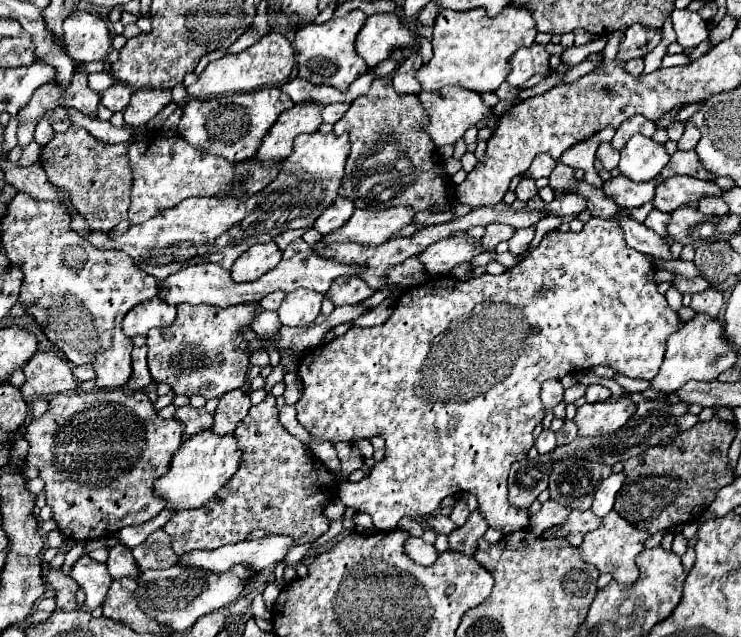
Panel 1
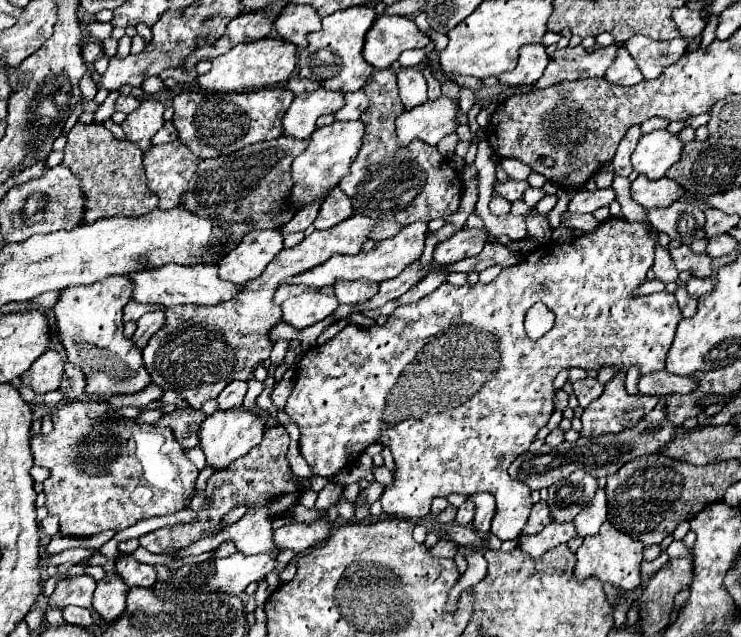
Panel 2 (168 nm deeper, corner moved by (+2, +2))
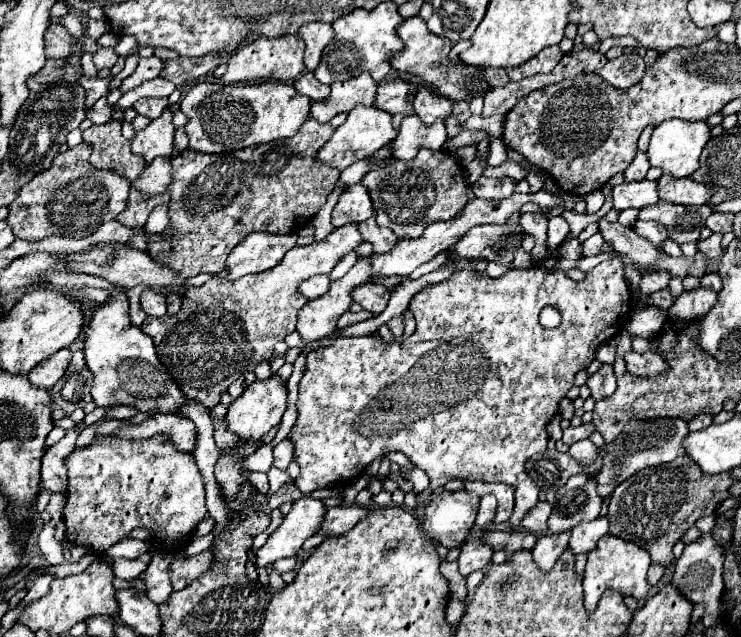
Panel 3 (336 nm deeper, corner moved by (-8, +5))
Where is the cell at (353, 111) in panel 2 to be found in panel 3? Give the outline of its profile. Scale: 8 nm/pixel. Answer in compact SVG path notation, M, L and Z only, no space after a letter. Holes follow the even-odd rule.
M406 80L382 82L382 84L378 84L374 108L390 112L390 114L398 114L398 112L402 112L404 116L414 114L414 108L406 98L408 98L408 94L416 94L416 90L418 90L418 86L410 84Z

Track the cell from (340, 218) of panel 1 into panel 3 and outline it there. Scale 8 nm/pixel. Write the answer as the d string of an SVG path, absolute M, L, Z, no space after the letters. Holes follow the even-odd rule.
M354 184L340 194L338 204L332 210L332 226L338 228L344 224L360 224L368 220L372 214L374 210L368 190L362 184Z

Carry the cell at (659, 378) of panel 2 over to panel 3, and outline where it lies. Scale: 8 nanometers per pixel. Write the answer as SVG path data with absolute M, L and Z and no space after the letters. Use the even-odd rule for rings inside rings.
M628 352L624 356L626 360L626 368L632 376L642 376L642 378L652 378L652 376L660 376L668 372L668 362L656 354L656 352L646 352L646 354L638 354L638 352Z

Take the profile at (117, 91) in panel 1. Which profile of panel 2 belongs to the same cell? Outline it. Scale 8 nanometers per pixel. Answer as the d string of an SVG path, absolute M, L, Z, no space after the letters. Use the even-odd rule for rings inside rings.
M120 95L118 101L116 101L116 111L122 111L122 113L130 113L138 107L138 99L132 97L132 95Z

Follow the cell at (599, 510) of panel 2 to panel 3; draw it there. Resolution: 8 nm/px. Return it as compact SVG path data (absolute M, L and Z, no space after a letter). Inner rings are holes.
M600 516L592 522L580 522L572 528L572 536L570 536L570 548L574 550L574 554L580 552L590 552L592 548L596 548L598 540L608 532L610 522L608 516Z

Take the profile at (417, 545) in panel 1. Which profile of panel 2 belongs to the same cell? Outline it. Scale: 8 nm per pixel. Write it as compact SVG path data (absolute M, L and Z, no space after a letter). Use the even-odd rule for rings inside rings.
M440 539L432 549L430 549L432 555L436 557L446 557L446 559L454 559L456 553L458 553L458 545L452 543L452 541L446 541L446 539Z

